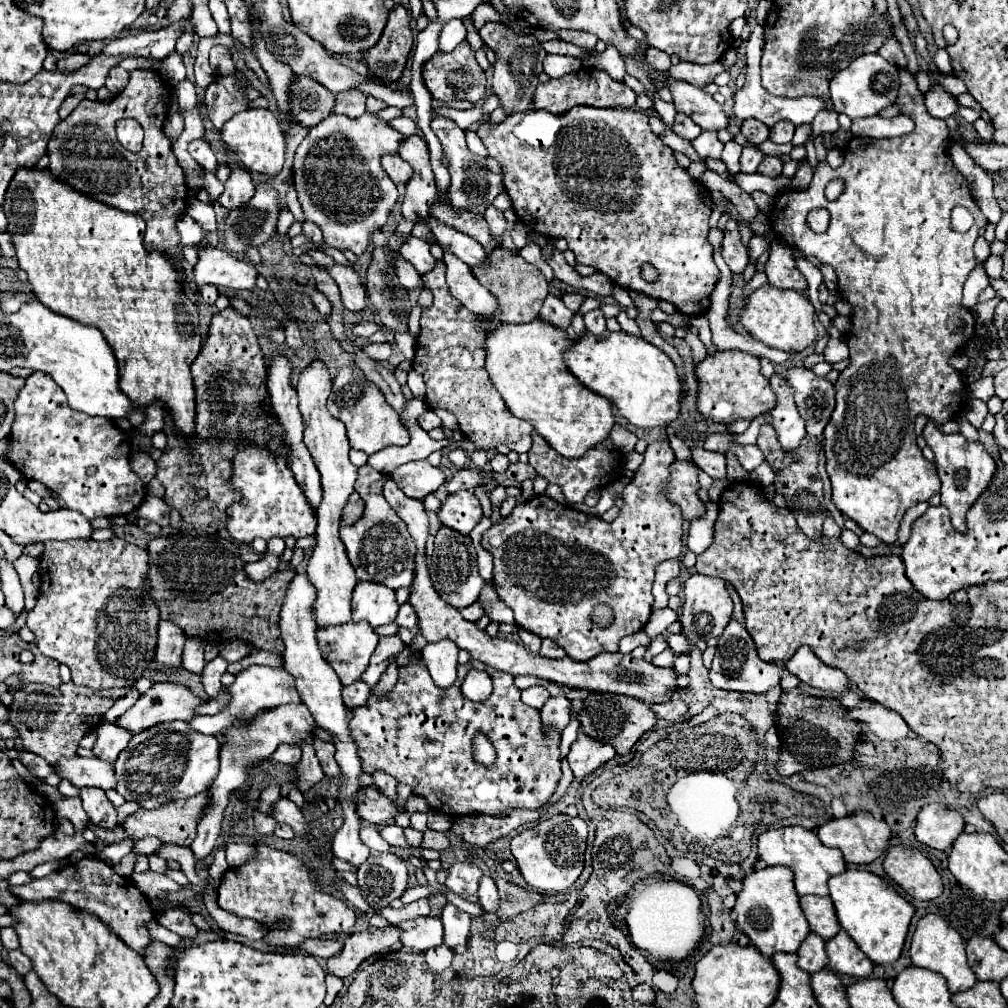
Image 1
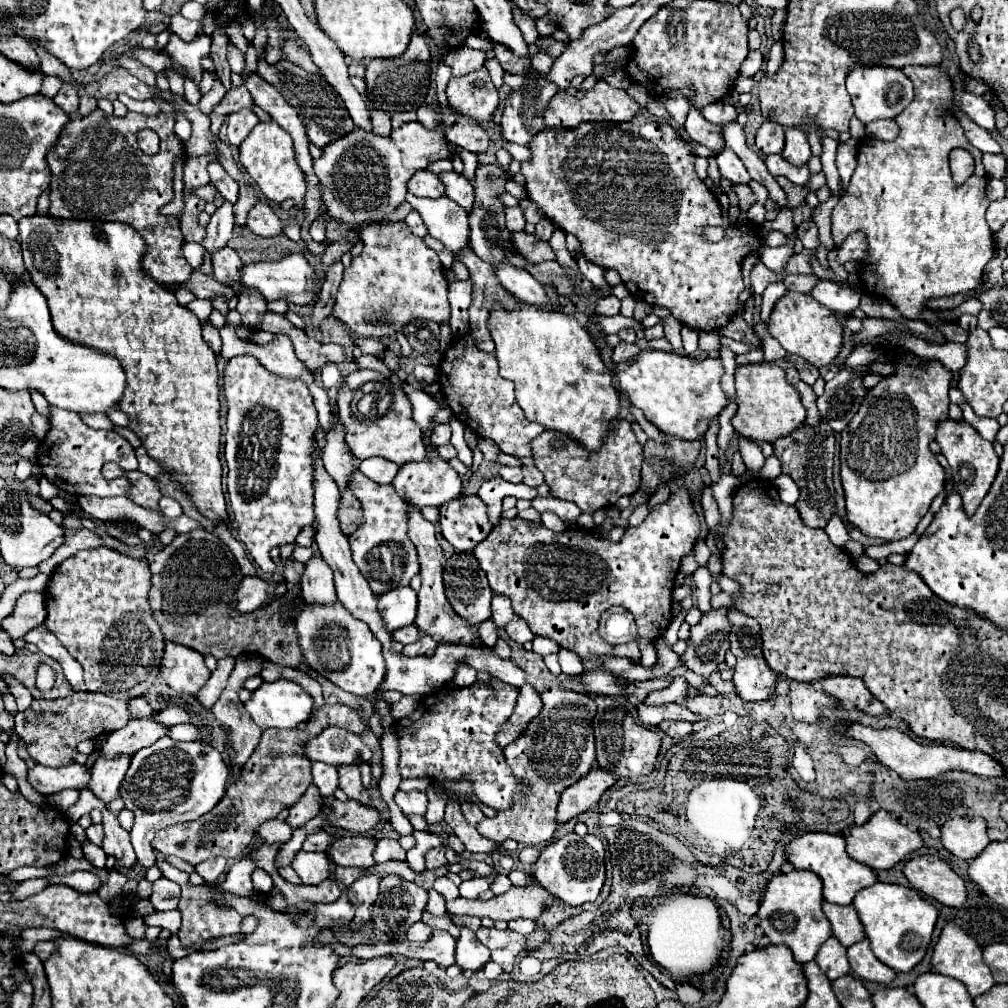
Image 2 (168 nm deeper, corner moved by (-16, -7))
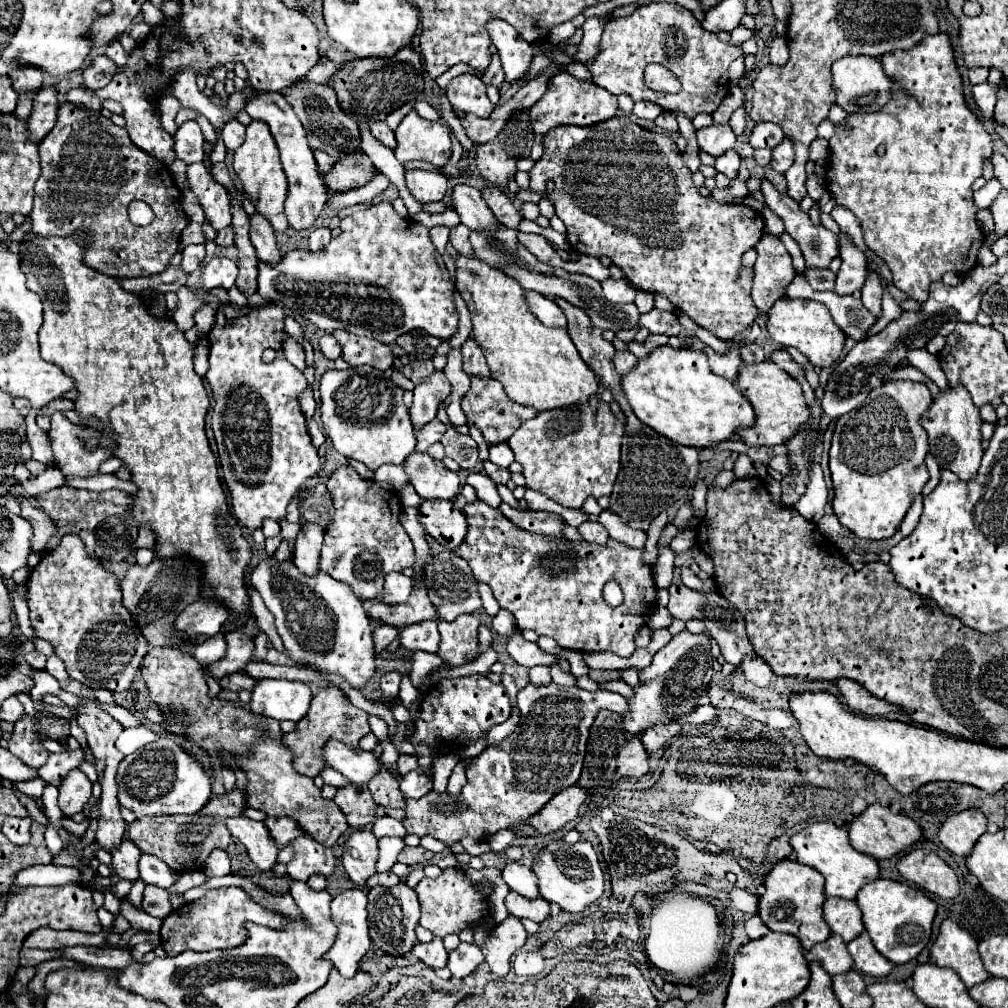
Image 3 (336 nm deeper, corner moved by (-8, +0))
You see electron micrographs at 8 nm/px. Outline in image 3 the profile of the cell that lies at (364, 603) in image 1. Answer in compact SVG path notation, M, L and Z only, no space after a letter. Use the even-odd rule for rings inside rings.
M388 573L382 593L382 603L386 605L400 605L412 593L412 579L404 573Z

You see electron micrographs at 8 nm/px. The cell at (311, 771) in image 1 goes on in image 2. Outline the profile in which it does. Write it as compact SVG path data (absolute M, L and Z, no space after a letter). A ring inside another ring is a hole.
M312 784L308 786L308 790L304 792L304 796L290 808L290 816L288 816L288 824L292 828L298 828L298 826L304 826L310 818L314 818L318 812L320 812L320 806L322 804L322 798L320 798L320 792L318 788Z

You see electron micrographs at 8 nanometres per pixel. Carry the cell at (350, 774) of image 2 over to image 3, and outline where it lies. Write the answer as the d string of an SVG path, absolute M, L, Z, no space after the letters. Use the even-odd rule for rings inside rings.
M350 783L346 787L340 787L334 797L334 803L346 815L346 821L350 827L360 829L368 823L374 823L376 803L366 785Z

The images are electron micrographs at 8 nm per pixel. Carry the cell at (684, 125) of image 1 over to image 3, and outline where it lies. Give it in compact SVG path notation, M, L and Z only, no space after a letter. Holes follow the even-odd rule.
M710 125L706 129L700 129L698 133L698 145L712 157L720 157L726 151L734 149L736 135L732 133L730 125Z

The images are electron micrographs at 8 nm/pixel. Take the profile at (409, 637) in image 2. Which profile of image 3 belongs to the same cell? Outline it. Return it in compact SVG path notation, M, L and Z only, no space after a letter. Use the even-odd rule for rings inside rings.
M390 625L376 627L374 633L372 633L372 641L374 641L376 653L382 653L396 637L398 637L398 629L396 627L390 627Z

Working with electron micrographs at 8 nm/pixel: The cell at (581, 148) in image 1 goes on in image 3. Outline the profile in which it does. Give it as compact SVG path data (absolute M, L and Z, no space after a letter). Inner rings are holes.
M612 117L608 121L602 121L598 125L592 125L592 127L574 127L574 125L568 125L568 137L564 139L552 139L554 133L546 135L544 137L544 145L546 145L546 151L542 155L540 161L536 161L536 165L532 167L530 171L530 189L532 191L542 191L542 193L548 193L548 199L554 203L556 207L556 215L564 221L566 225L566 237L570 241L570 247L572 251L578 251L582 255L594 255L594 257L610 257L614 265L618 265L628 283L634 285L636 289L642 289L642 291L648 291L648 293L660 293L664 297L670 299L670 303L684 311L696 325L704 327L706 331L710 331L712 335L716 335L718 339L722 341L732 341L742 329L746 329L748 325L754 323L754 319L760 315L760 309L756 309L752 297L750 297L750 289L752 289L752 267L744 267L742 265L742 255L752 249L760 237L762 237L762 231L764 231L764 221L760 217L758 211L746 207L746 205L732 205L732 203L724 203L720 205L714 197L702 197L698 193L698 189L694 187L692 183L692 173L690 169L684 165L682 161L682 153L676 149L674 141L664 135L664 133L654 133L654 131L648 131L648 129L642 129L640 125L632 123L630 119L626 117Z

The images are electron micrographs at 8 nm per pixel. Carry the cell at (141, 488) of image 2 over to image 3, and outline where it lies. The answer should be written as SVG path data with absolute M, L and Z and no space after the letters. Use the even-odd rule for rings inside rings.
M62 485L58 489L50 489L46 493L34 495L34 499L38 501L40 509L52 519L52 523L56 525L56 533L52 535L52 539L46 545L46 551L54 551L56 545L60 543L60 537L64 537L64 533L78 533L78 537L84 541L86 545L86 553L104 563L104 561L114 561L120 563L128 557L136 537L138 537L138 527L136 527L136 519L132 519L132 515L128 513L128 503L130 503L130 495L118 489L110 489L110 491L88 491L88 489L74 489L68 485Z

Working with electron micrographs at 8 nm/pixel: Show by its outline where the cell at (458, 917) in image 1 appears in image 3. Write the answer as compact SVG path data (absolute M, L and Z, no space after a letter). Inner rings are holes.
M462 943L456 951L450 953L450 959L448 959L448 969L452 973L452 977L456 979L464 979L466 975L470 975L478 965L484 963L484 955L482 951L472 943Z

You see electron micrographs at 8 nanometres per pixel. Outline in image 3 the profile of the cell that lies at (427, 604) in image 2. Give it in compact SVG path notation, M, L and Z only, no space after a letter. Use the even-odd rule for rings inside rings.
M424 581L414 585L414 591L404 605L384 605L382 607L380 601L372 603L368 607L368 617L376 619L384 625L392 625L392 627L406 627L406 625L420 623L426 619L438 619L434 605L430 603L428 595L426 595Z

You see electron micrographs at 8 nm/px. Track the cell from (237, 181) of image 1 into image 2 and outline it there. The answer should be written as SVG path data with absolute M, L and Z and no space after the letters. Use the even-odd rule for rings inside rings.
M258 200L252 210L248 212L248 222L246 226L258 234L258 236L264 236L264 238L270 238L270 236L278 236L282 232L282 226L280 226L280 220L278 216L274 214L272 206L268 202L262 202Z

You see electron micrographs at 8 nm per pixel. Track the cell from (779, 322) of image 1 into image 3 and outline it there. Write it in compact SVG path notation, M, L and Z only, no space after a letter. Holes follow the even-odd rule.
M788 297L778 299L774 307L768 311L768 333L780 345L796 347L800 353L808 357L812 365L820 369L830 367L832 363L838 361L846 341L844 331L834 323L828 307L808 299L788 299Z

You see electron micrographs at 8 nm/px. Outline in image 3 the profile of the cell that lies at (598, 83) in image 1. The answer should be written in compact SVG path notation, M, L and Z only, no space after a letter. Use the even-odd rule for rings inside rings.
M558 71L554 77L550 77L548 91L544 93L544 97L530 109L530 123L532 123L534 135L544 137L544 133L548 133L558 125L588 127L600 121L608 121L616 115L616 111L618 111L616 95L594 85L592 81L582 81L568 75L566 71Z

